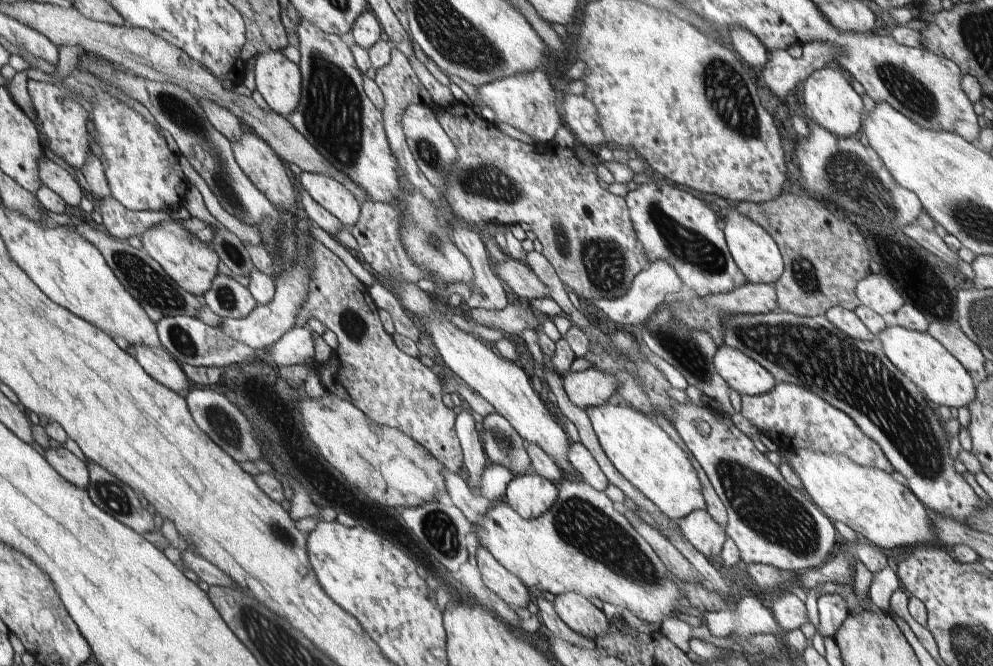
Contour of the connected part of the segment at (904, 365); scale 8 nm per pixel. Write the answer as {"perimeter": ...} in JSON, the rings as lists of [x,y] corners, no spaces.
{"perimeter":[[[891,324],[877,336],[884,354],[906,375],[934,404],[946,406],[967,406],[975,399],[976,386],[966,369],[949,350],[946,350],[930,333]]]}

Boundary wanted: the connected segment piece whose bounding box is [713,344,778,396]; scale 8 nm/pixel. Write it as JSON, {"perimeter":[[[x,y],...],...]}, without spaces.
{"perimeter":[[[726,344],[716,351],[713,363],[729,387],[741,395],[761,395],[772,391],[778,383],[769,369]]]}

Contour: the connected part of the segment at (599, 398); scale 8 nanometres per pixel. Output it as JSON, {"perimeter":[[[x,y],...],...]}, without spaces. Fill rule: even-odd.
{"perimeter":[[[590,367],[586,371],[571,372],[563,378],[563,385],[571,402],[586,410],[613,400],[618,381],[614,375]]]}

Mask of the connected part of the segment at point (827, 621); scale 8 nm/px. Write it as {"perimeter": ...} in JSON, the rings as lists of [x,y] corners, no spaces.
{"perimeter":[[[828,593],[819,596],[817,607],[820,620],[820,634],[823,637],[833,637],[850,614],[845,600],[838,593]]]}

